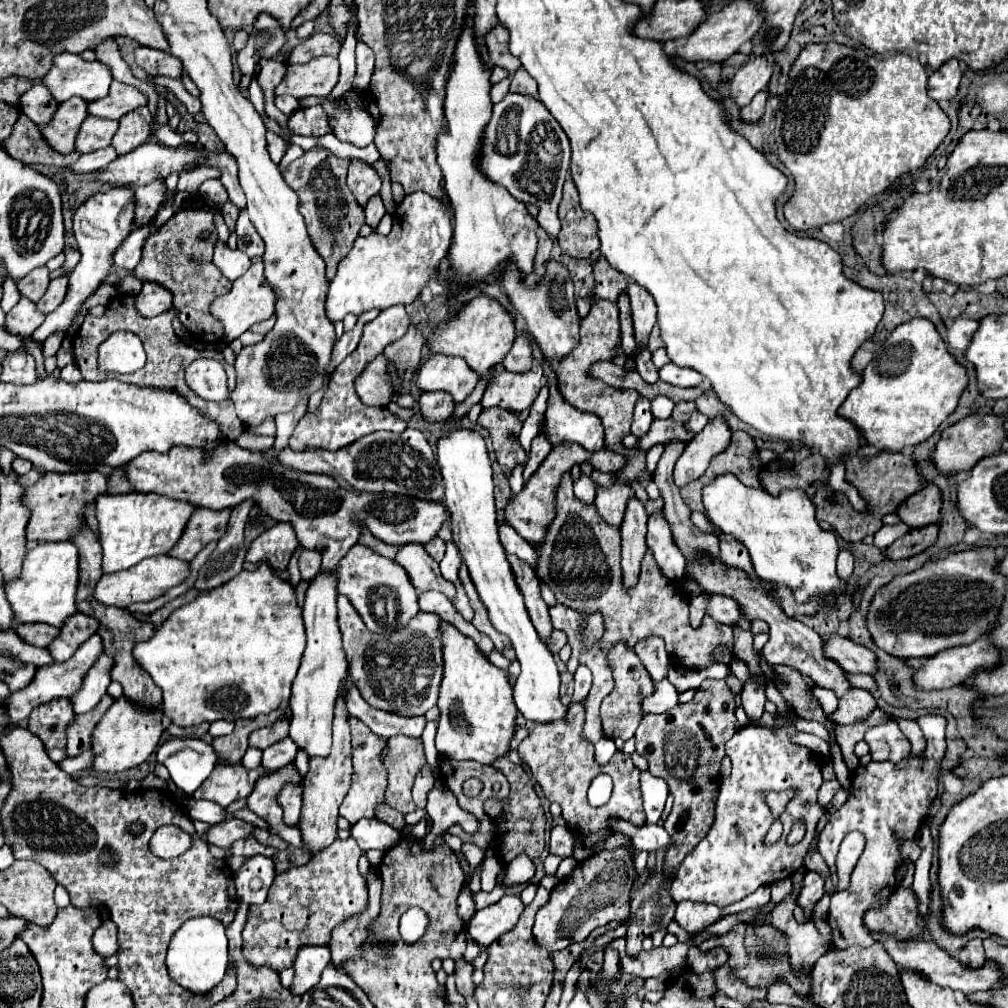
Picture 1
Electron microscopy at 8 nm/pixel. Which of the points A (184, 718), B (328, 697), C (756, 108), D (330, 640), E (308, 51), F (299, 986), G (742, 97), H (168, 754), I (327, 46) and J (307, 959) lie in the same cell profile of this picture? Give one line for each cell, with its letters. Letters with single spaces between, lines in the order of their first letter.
A
B D
C
E I
F J
G
H

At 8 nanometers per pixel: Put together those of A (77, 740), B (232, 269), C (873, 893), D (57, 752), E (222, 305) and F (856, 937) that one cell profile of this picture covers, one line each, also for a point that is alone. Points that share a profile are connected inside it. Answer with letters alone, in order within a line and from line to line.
A
B
C F
D
E

